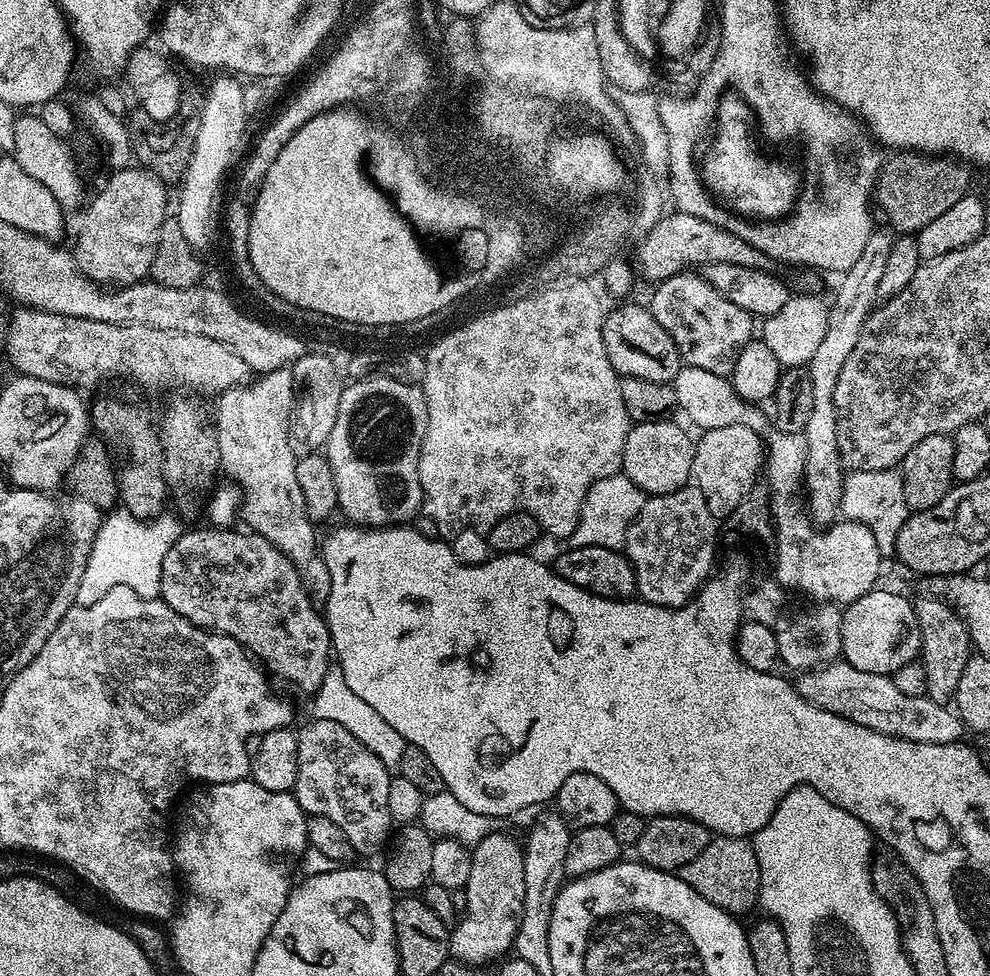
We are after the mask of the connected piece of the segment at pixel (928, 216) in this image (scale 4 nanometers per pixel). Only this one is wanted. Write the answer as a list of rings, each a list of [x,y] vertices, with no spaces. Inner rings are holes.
[[[906,150],[903,151],[901,154],[893,155],[896,156],[887,161],[884,167],[880,169],[875,181],[874,181],[874,208],[877,213],[880,212],[882,215],[888,219],[887,227],[891,229],[893,233],[896,234],[915,234],[922,230],[922,226],[926,226],[929,222],[934,222],[934,218],[939,218],[941,214],[944,213],[945,210],[950,210],[950,206],[955,206],[958,202],[958,198],[962,198],[963,196],[969,195],[970,188],[968,188],[968,183],[971,182],[972,176],[968,173],[969,165],[967,163],[961,162],[955,158],[949,158],[947,155],[944,154],[921,154],[919,151],[916,150]]]

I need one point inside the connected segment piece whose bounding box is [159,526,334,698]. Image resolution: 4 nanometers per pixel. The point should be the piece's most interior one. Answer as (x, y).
(237, 584)

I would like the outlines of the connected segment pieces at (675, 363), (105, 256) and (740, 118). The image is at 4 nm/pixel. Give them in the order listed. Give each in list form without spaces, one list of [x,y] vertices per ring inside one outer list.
[[[628,304],[613,312],[611,309],[604,317],[602,342],[606,346],[606,358],[610,358],[610,366],[614,366],[620,376],[671,384],[682,365],[674,340],[670,334],[666,334],[666,330],[662,330],[662,326],[658,326],[647,307],[639,308],[636,304]]]
[[[129,166],[120,171],[113,171],[109,176],[108,185],[106,185],[105,188],[93,198],[93,200],[91,197],[91,199],[87,201],[86,207],[83,209],[83,212],[85,211],[84,221],[81,222],[80,233],[76,236],[76,248],[74,247],[75,259],[77,266],[80,268],[80,273],[87,276],[92,281],[103,282],[102,280],[117,280],[115,283],[120,286],[136,284],[143,281],[152,271],[154,254],[158,250],[158,238],[160,237],[160,231],[162,230],[162,222],[166,219],[167,212],[164,211],[166,211],[167,208],[169,211],[170,208],[170,202],[168,206],[168,190],[170,190],[170,188],[167,183],[160,180],[154,173],[141,166]]]
[[[725,94],[717,107],[712,145],[698,164],[698,171],[705,188],[729,212],[745,218],[778,220],[791,213],[801,191],[802,183],[796,172],[780,160],[767,160],[756,149],[752,136],[748,133],[750,109],[739,95]]]

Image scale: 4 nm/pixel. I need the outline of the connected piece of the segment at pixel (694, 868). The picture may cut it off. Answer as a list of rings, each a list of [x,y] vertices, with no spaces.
[[[716,836],[706,850],[702,850],[694,862],[686,862],[678,874],[691,888],[698,890],[706,902],[714,902],[714,906],[737,918],[743,917],[743,912],[750,911],[752,907],[755,909],[760,899],[758,858],[751,843],[742,836]]]

